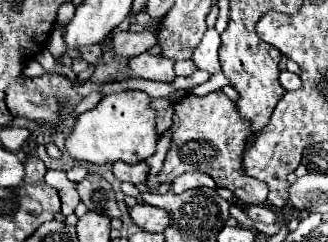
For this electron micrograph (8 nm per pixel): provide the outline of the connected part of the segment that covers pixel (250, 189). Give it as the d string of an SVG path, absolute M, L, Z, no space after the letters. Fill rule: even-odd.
M213 91L203 97L185 95L173 105L173 109L173 125L169 127L171 149L167 151L163 169L159 171L159 183L171 183L185 171L203 171L213 177L217 187L231 189L245 205L267 203L267 185L243 173L243 151L253 135L253 125L239 115L237 105L223 91Z

